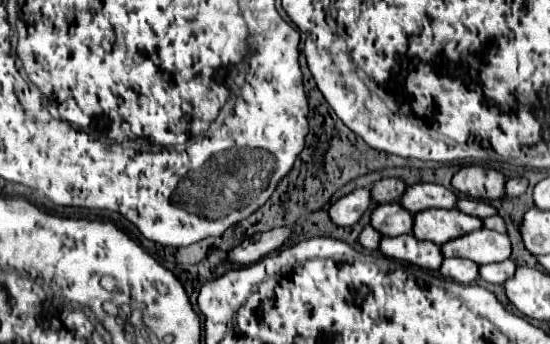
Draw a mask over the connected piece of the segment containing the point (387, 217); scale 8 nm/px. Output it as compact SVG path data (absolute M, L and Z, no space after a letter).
M389 202L373 210L371 224L385 236L401 236L413 232L413 214L399 202Z

